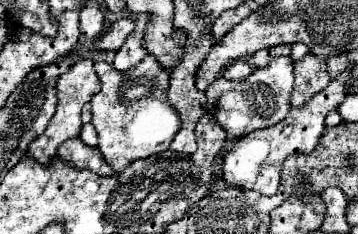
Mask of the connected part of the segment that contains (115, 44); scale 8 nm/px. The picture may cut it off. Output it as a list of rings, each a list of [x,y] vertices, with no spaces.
[[[122,17],[120,21],[116,21],[116,23],[100,37],[100,41],[94,43],[94,47],[100,49],[100,51],[118,51],[120,45],[124,45],[126,37],[134,31],[134,27],[136,27],[136,21],[134,21],[134,19]]]

